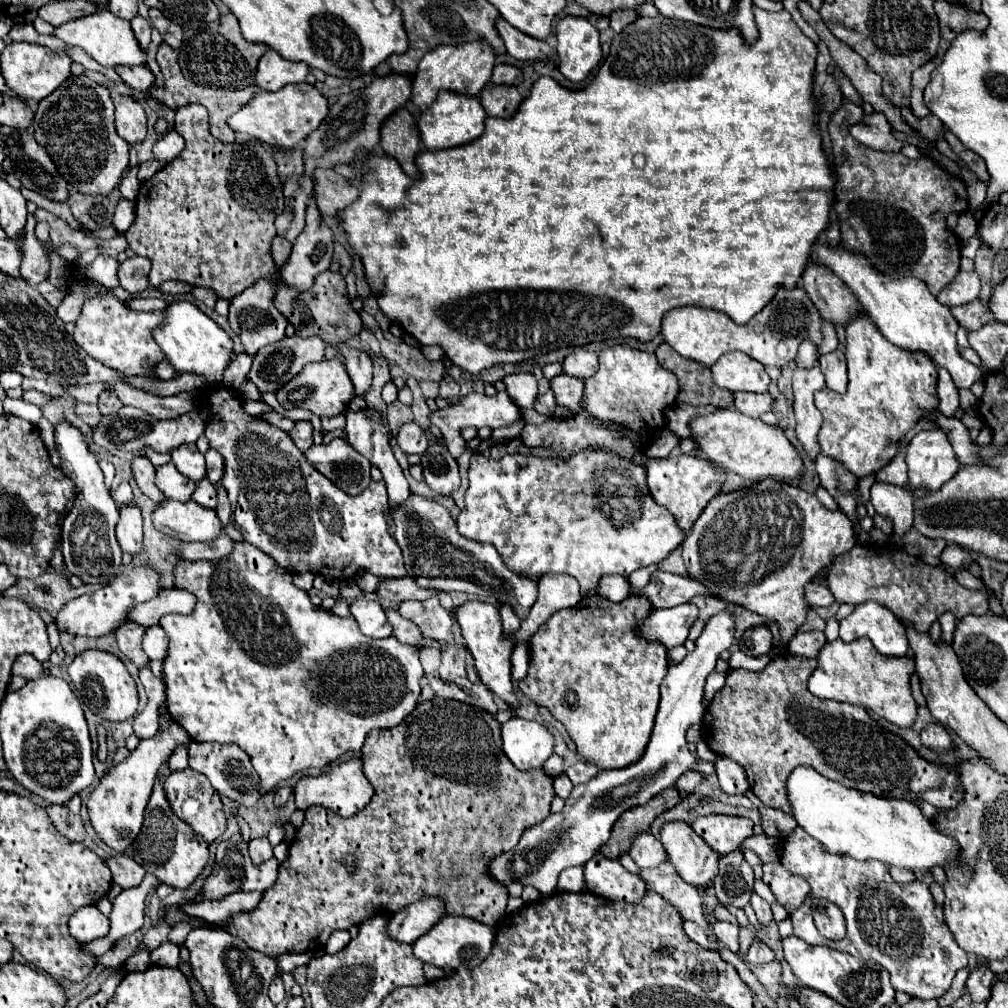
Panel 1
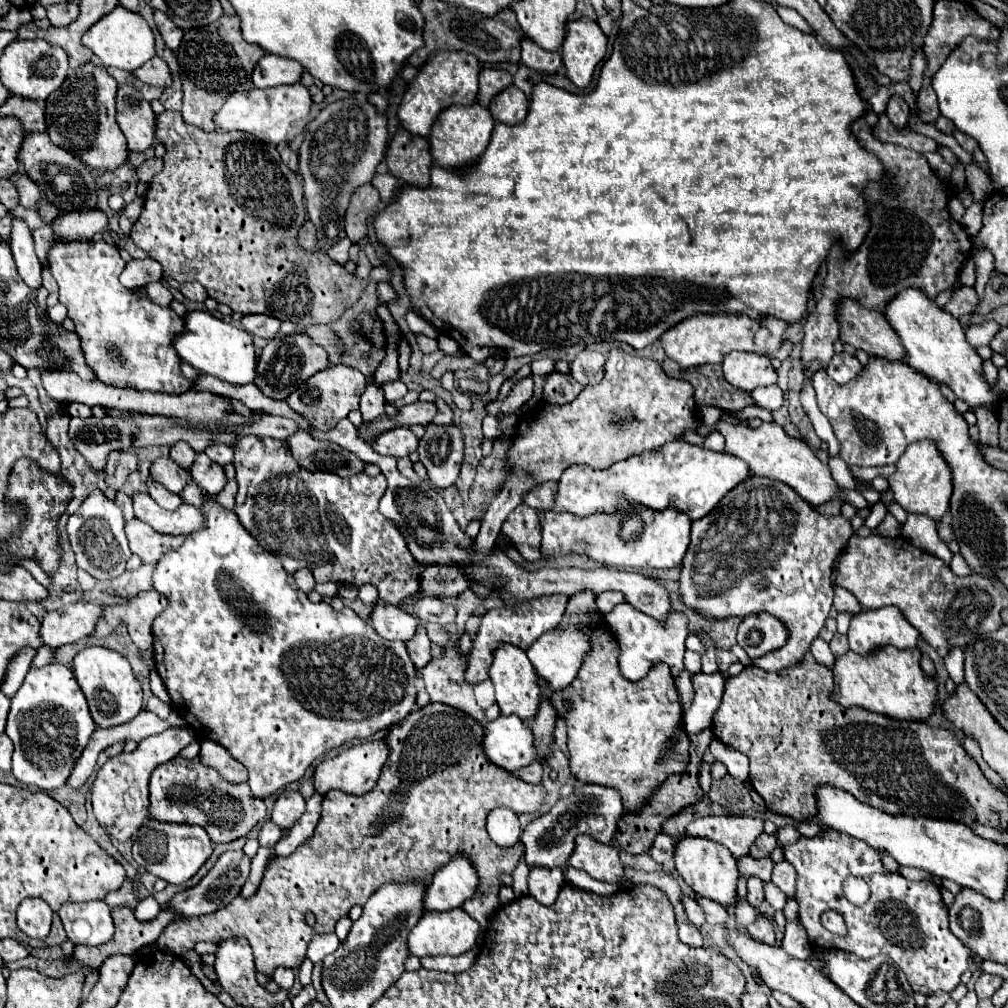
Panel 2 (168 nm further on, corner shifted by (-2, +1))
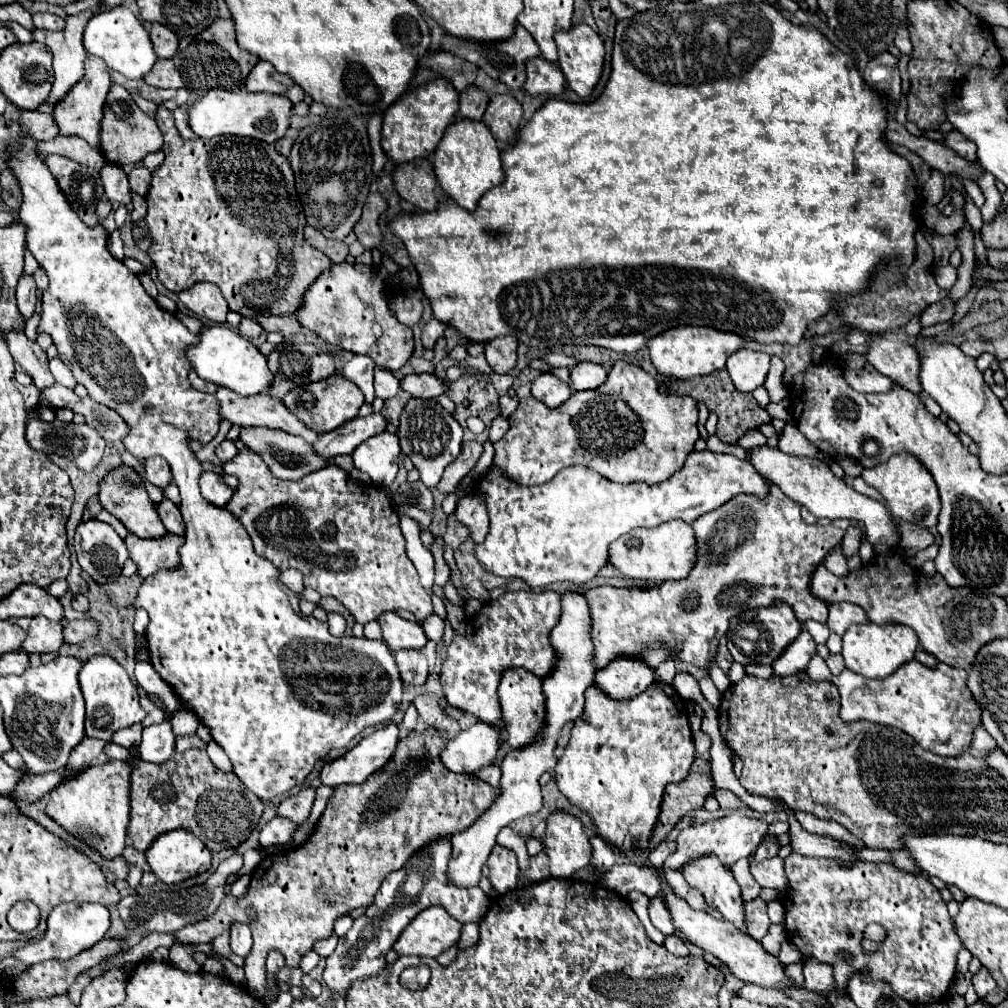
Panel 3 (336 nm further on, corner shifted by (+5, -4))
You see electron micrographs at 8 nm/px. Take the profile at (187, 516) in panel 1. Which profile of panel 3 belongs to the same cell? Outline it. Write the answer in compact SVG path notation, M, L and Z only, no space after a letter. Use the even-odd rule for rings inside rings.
M121 465L117 467L115 471L111 471L103 483L101 483L101 491L99 491L99 503L103 505L103 509L107 509L109 513L113 513L131 533L135 533L137 537L143 537L143 539L151 539L151 537L161 537L161 535L167 535L169 531L165 531L157 511L155 511L155 505L153 501L149 499L145 487L143 487L143 481L141 477L129 469L127 465Z

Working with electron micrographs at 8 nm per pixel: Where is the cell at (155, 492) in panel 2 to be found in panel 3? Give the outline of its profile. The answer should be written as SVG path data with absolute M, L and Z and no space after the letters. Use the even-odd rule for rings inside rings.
M163 495L163 501L157 503L157 513L159 513L159 517L161 517L161 521L163 521L163 525L167 527L169 533L183 535L183 517L181 517L181 511L165 495Z

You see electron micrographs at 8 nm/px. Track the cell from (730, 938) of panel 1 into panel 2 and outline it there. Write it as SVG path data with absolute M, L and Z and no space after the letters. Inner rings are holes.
M694 894L694 900L702 906L708 924L714 924L714 926L724 926L724 924L726 924L726 920L728 920L728 912L726 912L726 908L724 908L722 904L714 902L712 898L700 896L700 894Z

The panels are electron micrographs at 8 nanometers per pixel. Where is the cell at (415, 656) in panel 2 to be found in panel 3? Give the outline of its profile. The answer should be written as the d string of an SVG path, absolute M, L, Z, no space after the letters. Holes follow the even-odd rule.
M407 649L407 651L395 651L395 661L399 667L399 675L403 683L421 685L427 679L427 659L421 651Z

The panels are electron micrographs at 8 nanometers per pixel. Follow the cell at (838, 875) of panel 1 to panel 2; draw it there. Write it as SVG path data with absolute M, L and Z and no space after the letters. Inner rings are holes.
M824 830L820 836L814 836L814 838L800 838L796 844L790 844L784 848L784 856L796 868L796 874L798 874L796 900L800 904L800 924L806 928L812 946L826 948L826 950L832 950L832 948L846 950L846 952L862 954L862 956L886 954L906 974L912 990L920 992L924 996L932 996L938 990L952 992L958 986L960 976L968 970L970 950L952 934L952 930L948 926L948 908L944 906L940 888L936 884L932 884L928 880L910 882L904 876L900 876L898 872L888 872L882 866L880 856L874 854L874 850L870 850L870 846L866 846L866 842L858 842L858 838L850 838L848 834L838 834L836 830ZM848 874L860 876L870 884L872 896L864 906L854 906L852 902L848 902L844 898L842 880ZM826 910L836 910L844 916L844 922L848 928L846 936L840 938L836 934L830 934L820 924L820 916Z

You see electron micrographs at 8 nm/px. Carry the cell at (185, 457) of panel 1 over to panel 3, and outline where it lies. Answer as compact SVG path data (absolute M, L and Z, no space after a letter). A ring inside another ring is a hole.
M201 473L199 487L201 487L201 493L205 495L205 499L217 507L223 507L227 503L227 499L231 499L231 495L233 495L233 489L229 485L225 485L223 477L217 473Z

